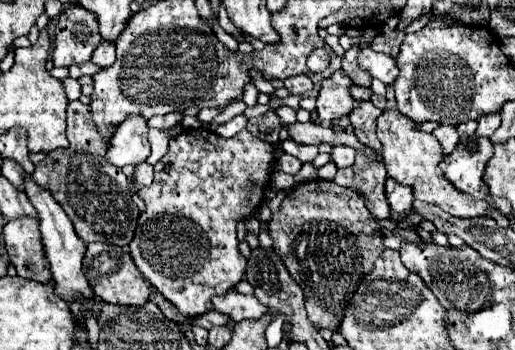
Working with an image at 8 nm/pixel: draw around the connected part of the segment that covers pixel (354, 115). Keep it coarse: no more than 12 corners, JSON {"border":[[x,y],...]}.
{"border":[[372,102],[356,104],[348,114],[364,146],[380,152],[376,118],[382,110]]}

